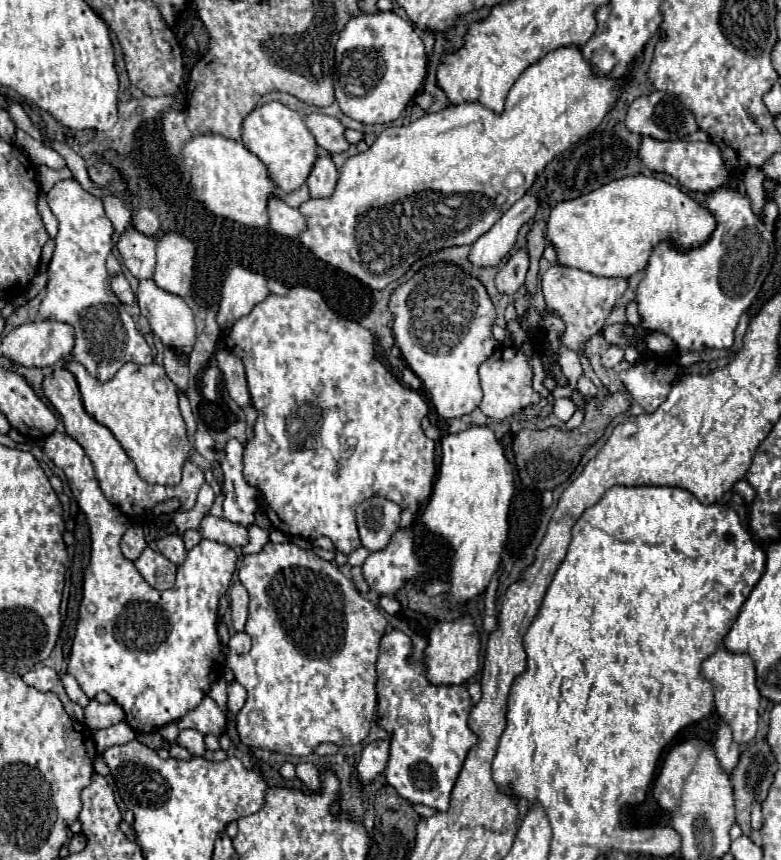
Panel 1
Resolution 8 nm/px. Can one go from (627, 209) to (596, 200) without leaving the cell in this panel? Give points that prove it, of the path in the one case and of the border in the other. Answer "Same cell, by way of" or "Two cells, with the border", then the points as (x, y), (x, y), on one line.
Same cell, by way of (610, 208)

